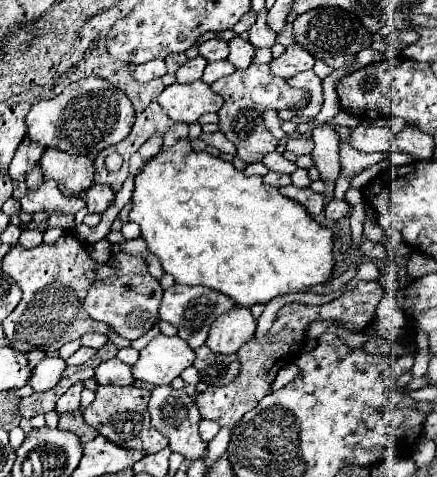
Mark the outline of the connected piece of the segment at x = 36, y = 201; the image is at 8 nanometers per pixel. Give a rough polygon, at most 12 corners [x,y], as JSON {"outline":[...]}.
{"outline":[[45,181],[21,199],[27,213],[75,215],[83,199]]}

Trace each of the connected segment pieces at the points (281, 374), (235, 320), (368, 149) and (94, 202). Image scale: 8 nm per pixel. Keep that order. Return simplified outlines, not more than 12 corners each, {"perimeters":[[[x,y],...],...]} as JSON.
{"perimeters":[[[286,365],[277,373],[270,391],[279,390],[298,375],[297,365]],[[231,309],[209,329],[213,353],[237,353],[255,333],[249,309]],[[355,127],[349,141],[361,153],[393,153],[389,127]],[[91,185],[81,191],[89,213],[103,213],[113,201],[109,185]]]}

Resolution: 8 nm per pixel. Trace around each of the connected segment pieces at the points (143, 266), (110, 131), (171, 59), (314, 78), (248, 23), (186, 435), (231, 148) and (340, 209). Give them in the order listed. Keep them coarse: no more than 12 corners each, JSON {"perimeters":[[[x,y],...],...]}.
{"perimeters":[[[123,253],[115,283],[95,283],[83,307],[135,341],[159,321],[163,289]],[[83,77],[31,105],[27,137],[97,155],[133,127],[133,103]],[[185,53],[165,59],[167,73],[175,75],[185,61]],[[313,70],[296,74],[289,85],[307,90],[309,105],[281,110],[282,121],[294,116],[315,117],[323,105],[322,80]],[[250,10],[233,27],[237,35],[255,25],[257,14]],[[173,387],[151,391],[149,415],[169,447],[199,459],[195,401]],[[221,131],[201,133],[207,145],[235,155],[235,145]],[[331,201],[325,207],[325,217],[341,221],[349,215],[347,201]]]}

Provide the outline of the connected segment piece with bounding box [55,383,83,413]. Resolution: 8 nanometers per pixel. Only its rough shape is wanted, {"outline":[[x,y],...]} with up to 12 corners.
{"outline":[[75,383],[59,401],[57,411],[79,409],[83,383]]}

